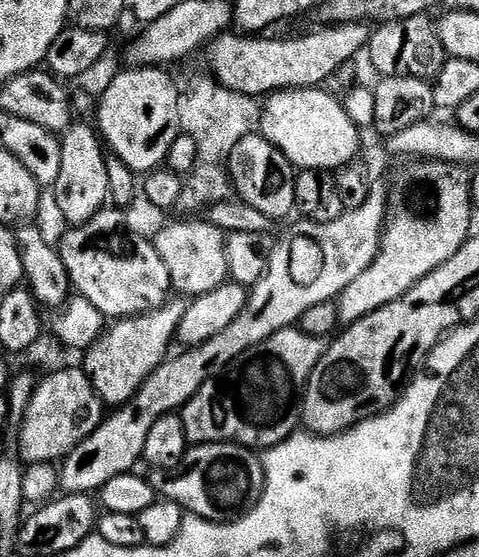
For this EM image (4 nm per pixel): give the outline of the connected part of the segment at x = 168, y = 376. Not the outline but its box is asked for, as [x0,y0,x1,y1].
[59,180,387,495]

